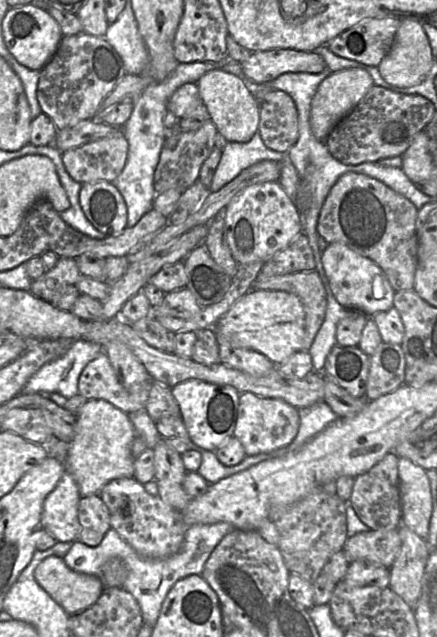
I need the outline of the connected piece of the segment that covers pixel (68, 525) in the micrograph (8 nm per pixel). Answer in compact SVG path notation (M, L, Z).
M67 471L45 498L41 523L57 542L78 540L81 531L78 520L80 498L77 484Z

